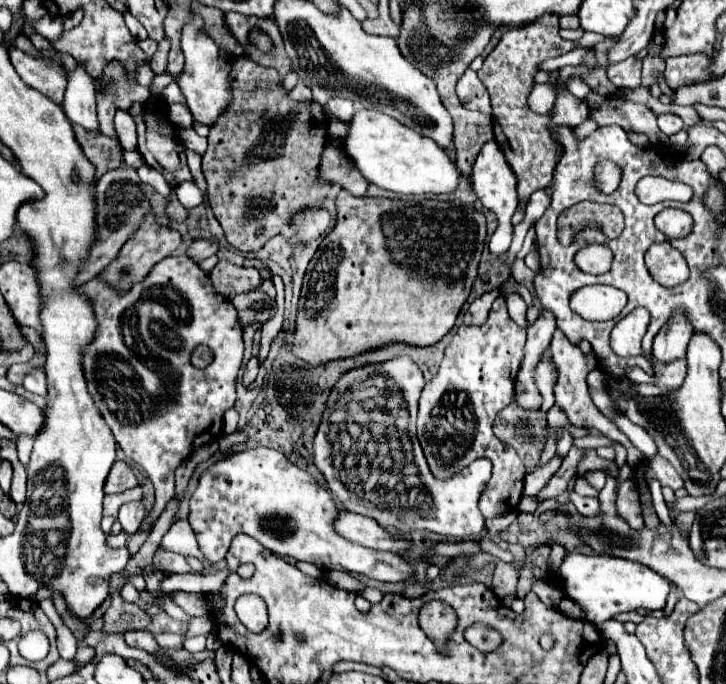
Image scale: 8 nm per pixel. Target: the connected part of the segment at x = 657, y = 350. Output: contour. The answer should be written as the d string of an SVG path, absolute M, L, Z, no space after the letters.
M674 316L654 338L654 358L658 362L674 362L684 358L688 342L692 338L692 326L684 316Z

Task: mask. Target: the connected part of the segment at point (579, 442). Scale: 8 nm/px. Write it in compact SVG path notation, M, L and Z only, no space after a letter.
M586 436L586 438L576 438L574 440L576 448L596 448L596 446L612 446L608 438L596 438L596 436Z

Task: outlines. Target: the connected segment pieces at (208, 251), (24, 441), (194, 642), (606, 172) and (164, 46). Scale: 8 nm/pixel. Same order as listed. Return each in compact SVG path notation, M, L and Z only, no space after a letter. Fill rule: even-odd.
M194 240L186 254L188 254L192 260L200 262L200 260L204 260L204 258L216 254L216 252L218 252L218 242L212 242L212 240Z
M20 435L16 441L16 448L18 453L18 459L23 464L24 467L28 464L30 460L30 455L33 449L33 440L32 438Z
M194 636L184 640L184 650L188 652L202 652L206 650L206 636Z
M602 162L596 166L596 184L604 194L612 194L620 184L620 168L612 162Z
M164 38L162 42L160 42L160 48L158 48L158 52L150 58L150 68L156 72L156 74L164 74L166 72L166 54L168 54L168 50L170 50L170 40L168 38Z

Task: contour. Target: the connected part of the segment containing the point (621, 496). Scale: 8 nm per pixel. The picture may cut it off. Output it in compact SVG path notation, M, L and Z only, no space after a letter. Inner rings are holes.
M632 480L624 482L618 490L618 500L616 500L616 510L620 512L620 516L634 528L640 530L640 526L644 526L644 518L640 512L640 504L638 504L638 490L634 486Z

